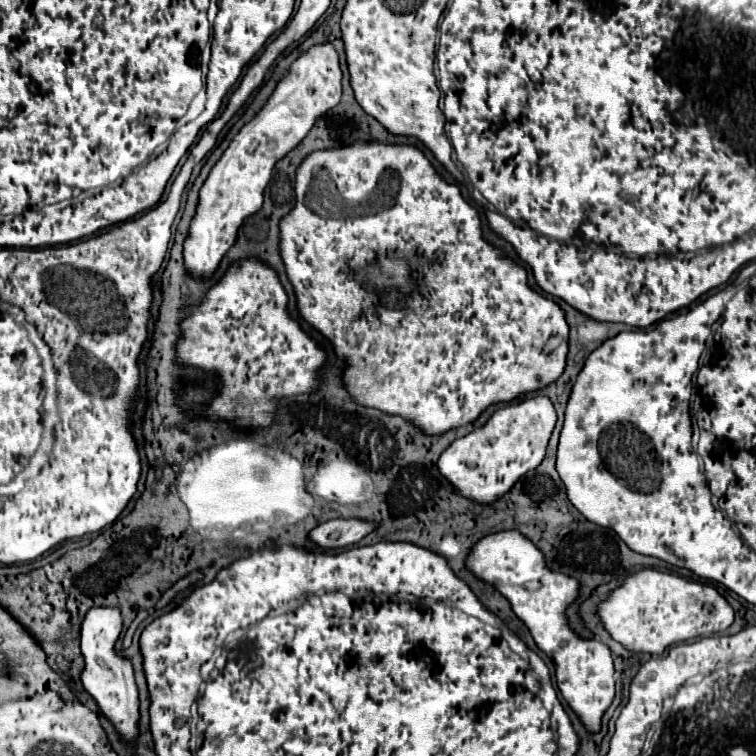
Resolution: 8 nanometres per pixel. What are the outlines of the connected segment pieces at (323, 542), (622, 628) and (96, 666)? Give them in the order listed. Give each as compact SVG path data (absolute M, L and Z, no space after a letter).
M336 518L316 526L308 534L308 538L324 550L336 550L358 544L366 536L366 532L370 532L370 524L362 524L362 520Z
M644 568L630 572L618 588L610 590L598 604L596 614L610 638L626 650L662 654L676 642L720 634L734 622L732 606L715 588L710 583Z
M94 606L84 614L84 620L80 624L80 650L86 662L82 670L82 686L96 700L102 714L112 722L120 740L132 744L138 738L140 702L138 702L138 688L132 674L132 662L114 650L120 632L122 632L122 614L118 608Z

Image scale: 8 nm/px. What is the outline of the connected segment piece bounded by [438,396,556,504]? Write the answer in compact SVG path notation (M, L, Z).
M532 396L518 404L510 404L496 410L486 426L454 440L440 456L438 470L462 498L478 504L492 504L544 460L554 424L556 410L546 396Z

